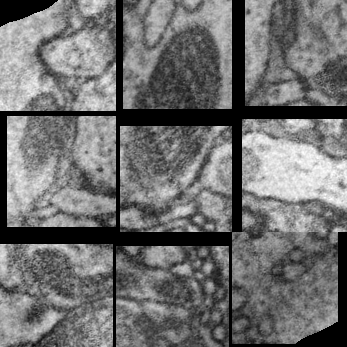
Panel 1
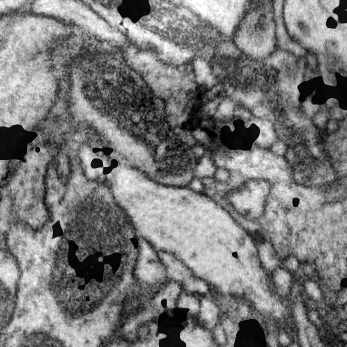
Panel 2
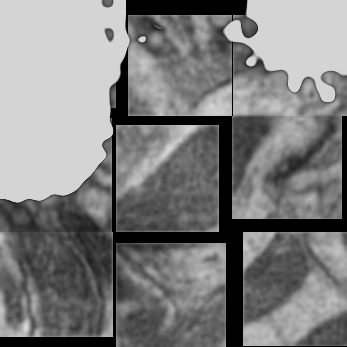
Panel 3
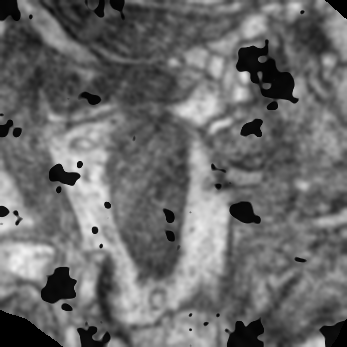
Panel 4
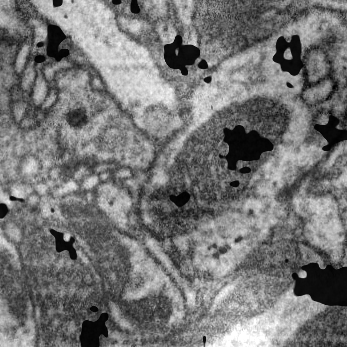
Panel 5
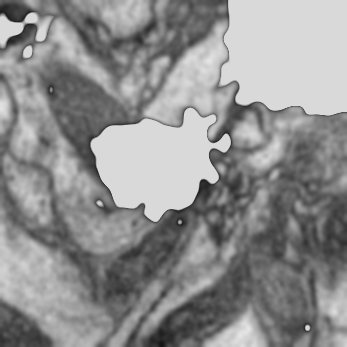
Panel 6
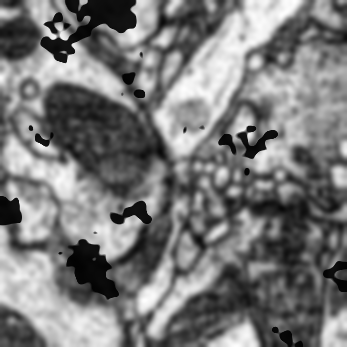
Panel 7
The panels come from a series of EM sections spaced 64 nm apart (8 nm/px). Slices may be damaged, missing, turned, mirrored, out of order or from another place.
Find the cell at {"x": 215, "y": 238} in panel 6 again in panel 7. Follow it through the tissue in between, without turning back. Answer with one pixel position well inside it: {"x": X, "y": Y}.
{"x": 188, "y": 250}

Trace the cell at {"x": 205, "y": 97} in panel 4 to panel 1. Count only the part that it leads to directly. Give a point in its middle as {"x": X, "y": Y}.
{"x": 164, "y": 254}

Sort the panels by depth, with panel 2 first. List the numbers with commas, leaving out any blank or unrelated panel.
2, 6, 7, 1, 5, 3, 4

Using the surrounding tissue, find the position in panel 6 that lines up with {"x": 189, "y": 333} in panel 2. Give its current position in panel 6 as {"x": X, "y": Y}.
{"x": 139, "y": 24}

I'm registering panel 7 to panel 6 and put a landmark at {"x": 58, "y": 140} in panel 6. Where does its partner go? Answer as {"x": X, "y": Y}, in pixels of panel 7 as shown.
{"x": 51, "y": 151}

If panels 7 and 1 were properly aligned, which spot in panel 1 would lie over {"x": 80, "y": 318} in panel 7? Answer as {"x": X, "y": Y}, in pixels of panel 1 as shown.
{"x": 18, "y": 149}

